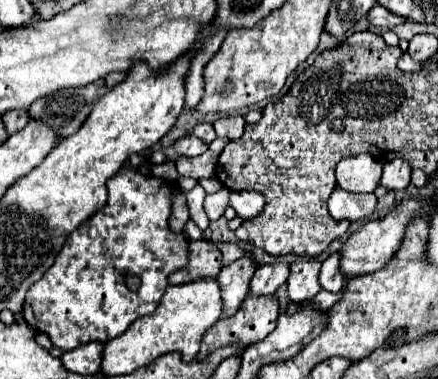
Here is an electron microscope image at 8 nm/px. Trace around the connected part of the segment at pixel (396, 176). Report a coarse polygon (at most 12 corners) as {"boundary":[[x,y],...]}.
{"boundary":[[401,158],[383,164],[381,186],[403,190],[411,180],[409,164]]}

